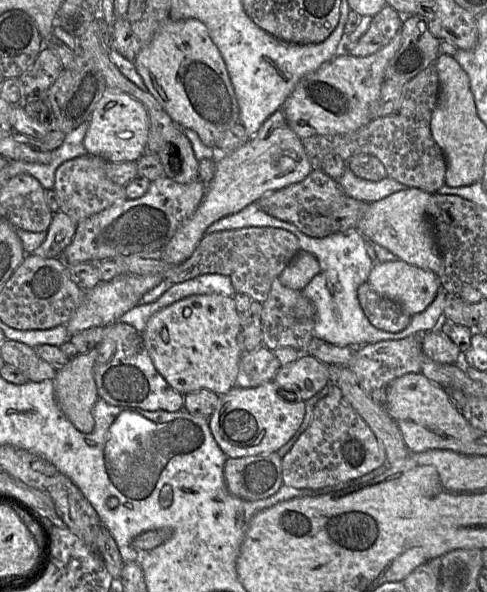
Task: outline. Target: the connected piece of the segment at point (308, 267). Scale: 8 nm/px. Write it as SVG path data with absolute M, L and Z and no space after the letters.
M300 251L280 275L280 282L291 289L302 291L320 273L320 265L312 253Z

